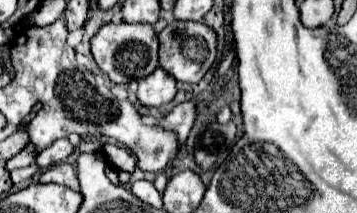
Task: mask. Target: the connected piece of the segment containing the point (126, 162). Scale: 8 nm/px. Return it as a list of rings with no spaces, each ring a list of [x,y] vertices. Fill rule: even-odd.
[[[103,144],[103,154],[107,156],[107,160],[117,168],[117,170],[125,170],[129,174],[133,174],[135,170],[135,156],[119,146],[119,144]]]

